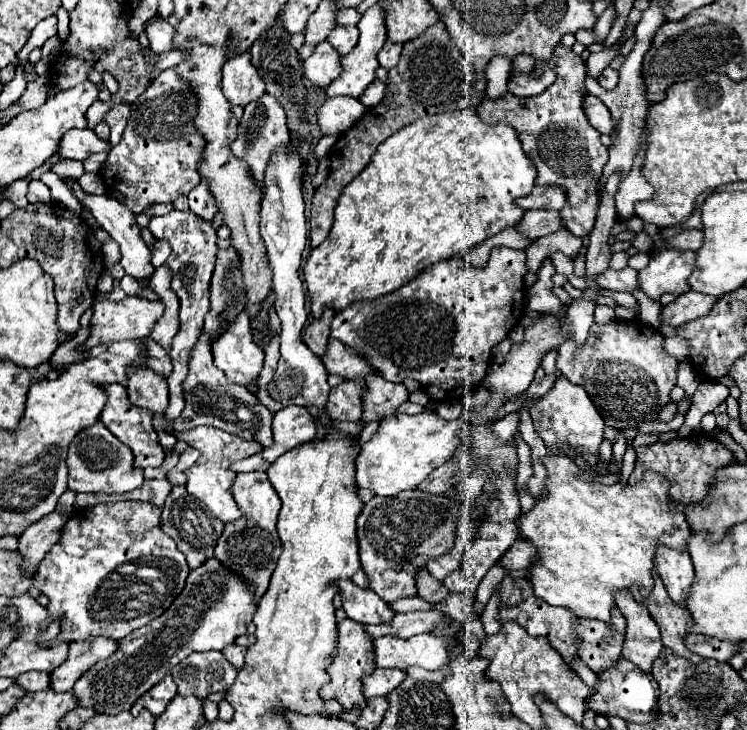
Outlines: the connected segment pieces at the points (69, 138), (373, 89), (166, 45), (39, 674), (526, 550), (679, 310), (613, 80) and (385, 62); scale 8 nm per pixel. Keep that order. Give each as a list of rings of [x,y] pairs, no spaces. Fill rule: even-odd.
[[[72,129],[64,135],[64,141],[60,141],[58,153],[64,159],[84,161],[92,153],[100,153],[100,151],[108,151],[108,149],[110,149],[108,141],[100,139],[94,133],[94,129]]]
[[[376,79],[374,83],[370,83],[370,85],[366,87],[366,91],[362,93],[360,99],[362,99],[362,103],[364,103],[366,107],[374,107],[374,105],[378,105],[378,103],[382,101],[384,93],[386,93],[386,85]]]
[[[156,21],[146,25],[146,35],[150,41],[150,49],[154,53],[168,53],[174,51],[174,37],[176,37],[176,29],[168,23],[168,21]]]
[[[32,671],[32,673],[24,673],[24,677],[18,677],[16,683],[28,691],[42,691],[42,689],[50,689],[52,675],[44,671]]]
[[[518,539],[500,561],[506,569],[528,569],[534,561],[538,561],[538,549],[528,539]]]
[[[688,291],[684,295],[680,295],[674,303],[664,307],[664,317],[662,323],[680,327],[696,317],[702,317],[704,313],[708,313],[708,309],[712,309],[712,305],[718,301],[718,297],[714,295],[704,295],[698,291]]]
[[[604,69],[602,71],[602,75],[598,77],[598,83],[604,87],[604,89],[614,89],[616,87],[616,83],[618,83],[618,71],[614,71],[614,69]]]
[[[388,41],[388,43],[384,45],[384,49],[380,51],[378,61],[380,61],[382,67],[392,69],[392,67],[398,65],[398,61],[400,61],[400,53],[402,53],[402,47],[396,45],[396,43],[390,43],[390,41]]]

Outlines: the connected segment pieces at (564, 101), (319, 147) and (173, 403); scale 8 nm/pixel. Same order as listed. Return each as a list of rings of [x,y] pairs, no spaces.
[[[562,43],[556,47],[552,57],[552,65],[556,65],[556,83],[548,87],[542,95],[536,97],[516,97],[506,93],[500,99],[484,99],[476,109],[478,117],[488,123],[508,123],[518,131],[524,153],[534,161],[538,169],[538,185],[564,185],[568,189],[568,205],[560,211],[564,215],[568,231],[576,237],[586,237],[596,219],[598,205],[598,179],[602,175],[602,167],[608,161],[608,149],[600,141],[600,131],[590,125],[584,113],[584,97],[586,97],[586,65],[584,61],[566,49]]]
[[[334,135],[323,136],[320,139],[313,151],[318,164],[321,160],[320,157],[324,157],[330,151],[330,149],[336,143],[337,140],[338,137]]]
[[[172,211],[164,217],[154,217],[150,221],[150,231],[158,237],[170,243],[172,253],[166,259],[166,267],[172,273],[172,291],[180,297],[180,329],[172,339],[172,349],[170,349],[170,357],[172,357],[172,365],[174,371],[168,377],[168,389],[170,389],[170,405],[164,411],[164,417],[168,421],[176,421],[180,417],[180,413],[184,411],[184,389],[182,383],[188,377],[188,367],[190,367],[190,353],[198,341],[202,323],[204,323],[204,315],[210,309],[210,301],[208,301],[208,285],[210,285],[210,277],[214,271],[214,261],[216,261],[216,253],[218,253],[218,231],[214,229],[212,221],[206,221],[202,217],[196,217],[196,213],[192,211]]]

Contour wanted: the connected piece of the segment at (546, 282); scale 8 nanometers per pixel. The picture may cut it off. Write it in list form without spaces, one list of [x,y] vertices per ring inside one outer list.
[[[546,259],[538,271],[538,279],[532,287],[526,287],[526,311],[540,311],[540,313],[552,313],[560,315],[564,313],[564,305],[560,299],[552,293],[552,275],[556,273],[550,259]]]

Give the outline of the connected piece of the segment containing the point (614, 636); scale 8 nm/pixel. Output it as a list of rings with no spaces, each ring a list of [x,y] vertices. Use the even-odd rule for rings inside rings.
[[[612,609],[612,623],[580,619],[576,627],[580,635],[580,659],[594,671],[602,673],[618,663],[626,639],[626,623],[622,613]],[[620,619],[620,621],[618,621]]]

